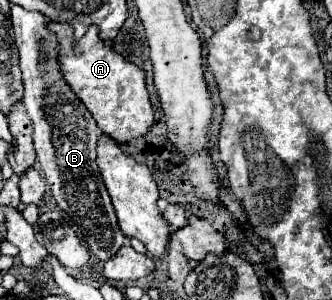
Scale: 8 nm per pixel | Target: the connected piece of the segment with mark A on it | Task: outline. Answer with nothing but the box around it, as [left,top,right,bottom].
[48,22,154,144]

